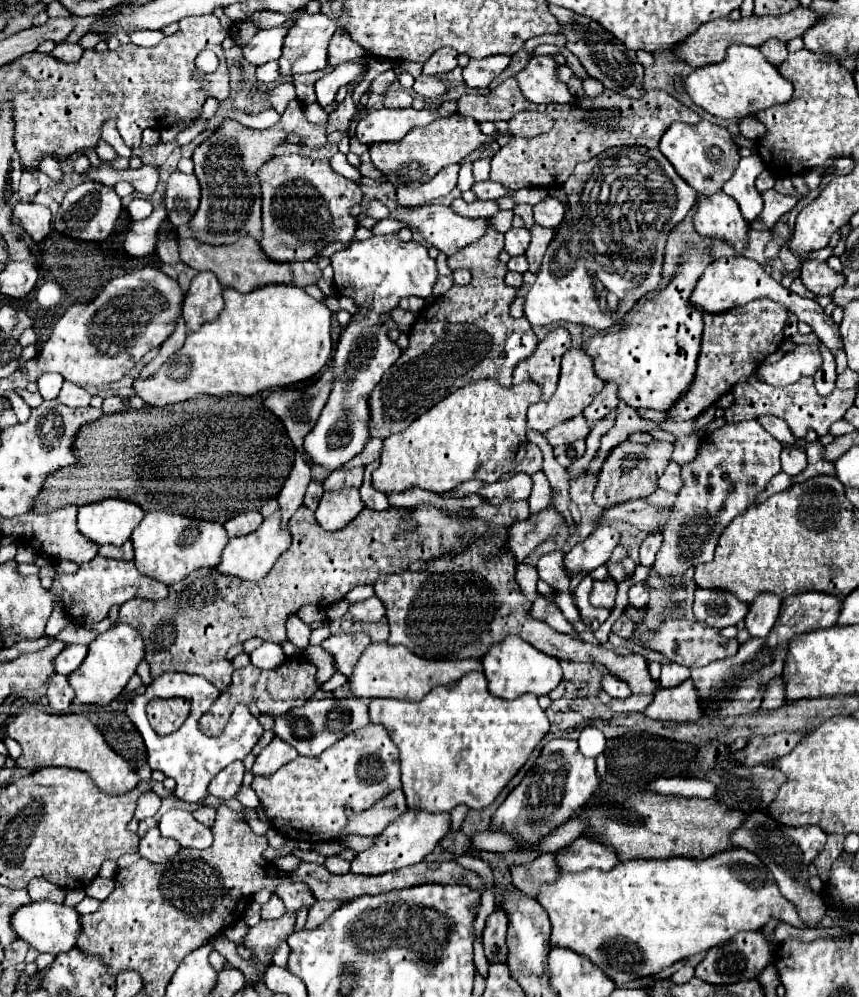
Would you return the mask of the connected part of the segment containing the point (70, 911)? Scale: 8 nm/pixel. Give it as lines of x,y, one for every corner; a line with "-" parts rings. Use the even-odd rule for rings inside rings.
38,901
38,903
24,905
22,909
18,909
18,913
14,913
12,925
14,925
18,937
24,939
30,947
38,949
40,953
50,953
50,955
58,955
58,953
74,949
76,941
82,933
78,911
74,907
56,905
52,901

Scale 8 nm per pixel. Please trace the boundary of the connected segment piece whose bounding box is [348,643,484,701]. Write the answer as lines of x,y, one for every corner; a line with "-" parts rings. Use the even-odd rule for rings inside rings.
372,643
360,657
358,665
354,667
354,675
350,677
350,687
356,697
392,697
392,699
406,699
406,701
420,701
424,695
430,693
432,687
450,685
464,677
470,671
482,673
482,659
462,659
462,661
430,661
420,659
418,655
410,653
406,647
394,647
388,643

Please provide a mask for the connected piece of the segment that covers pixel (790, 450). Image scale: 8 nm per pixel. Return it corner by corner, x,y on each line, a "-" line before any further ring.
784,447
781,455
781,470
788,475
798,475
806,469
806,453
798,447

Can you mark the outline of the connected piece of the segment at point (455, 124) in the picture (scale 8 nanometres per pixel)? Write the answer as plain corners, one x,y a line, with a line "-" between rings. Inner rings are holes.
452,115
446,119
436,119
428,127
412,129
402,141
398,143
374,143
370,145
370,157
376,169
384,173
384,177
394,187
420,187
428,183
442,167
460,163
466,155
480,149
482,145
488,145
496,141
494,135
484,135
478,127
478,123
470,117

